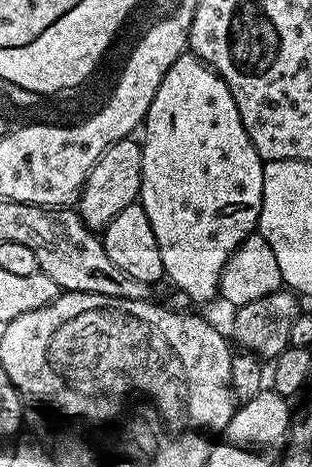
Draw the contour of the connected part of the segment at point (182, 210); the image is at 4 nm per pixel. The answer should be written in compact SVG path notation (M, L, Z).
M185 52L178 61L166 72L154 100L150 104L148 114L142 123L142 184L140 185L140 197L138 205L146 212L150 219L150 228L154 228L154 240L158 240L158 252L162 252L162 264L167 281L172 281L182 293L196 302L208 302L217 297L220 288L220 277L224 271L224 265L228 263L228 257L238 249L248 235L257 229L262 212L262 176L264 175L265 161L254 148L246 128L242 124L242 116L238 112L238 104L234 104L234 96L229 86L223 82L212 69L199 61L195 54Z

